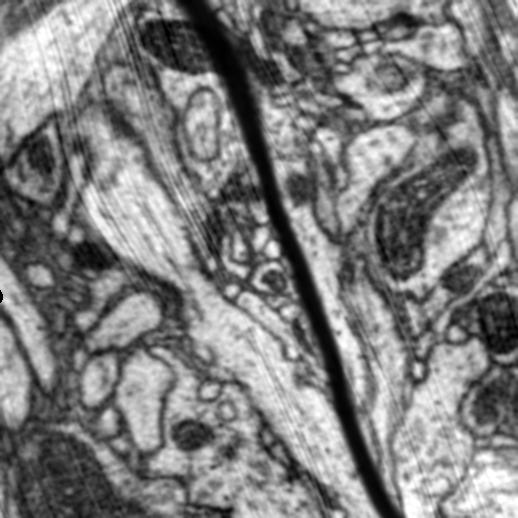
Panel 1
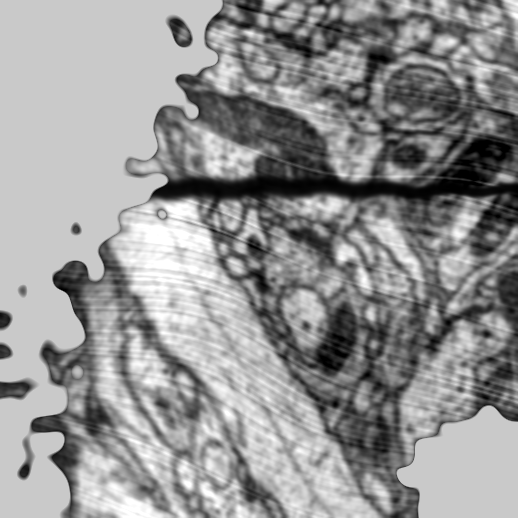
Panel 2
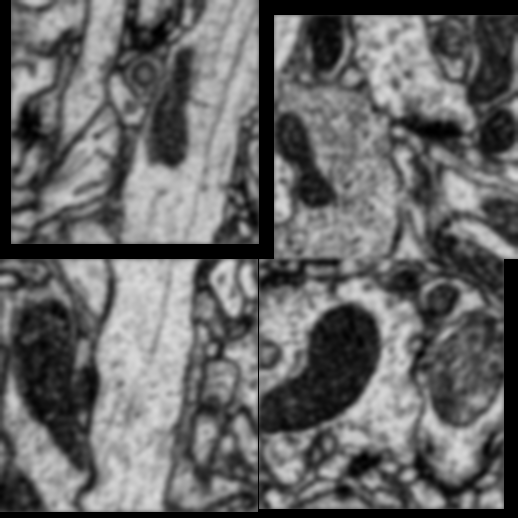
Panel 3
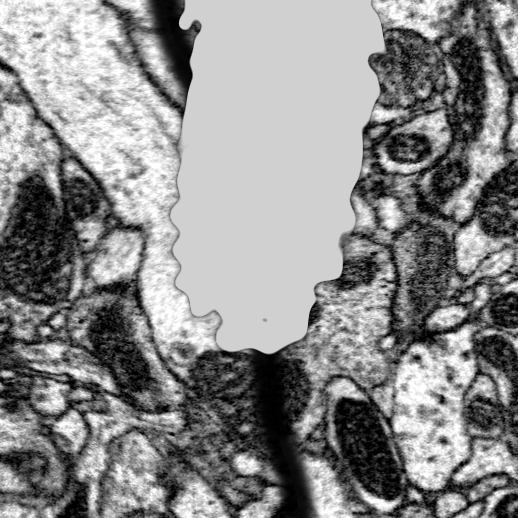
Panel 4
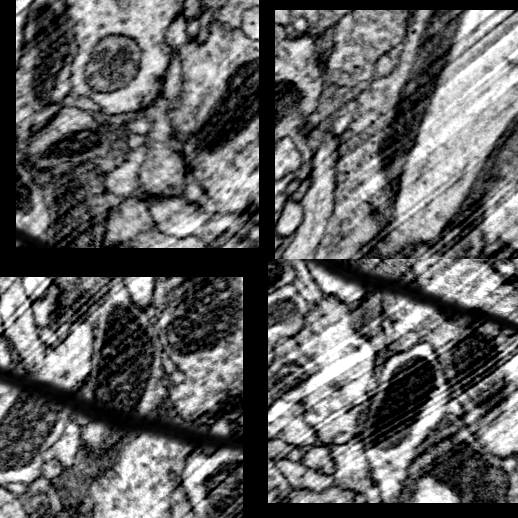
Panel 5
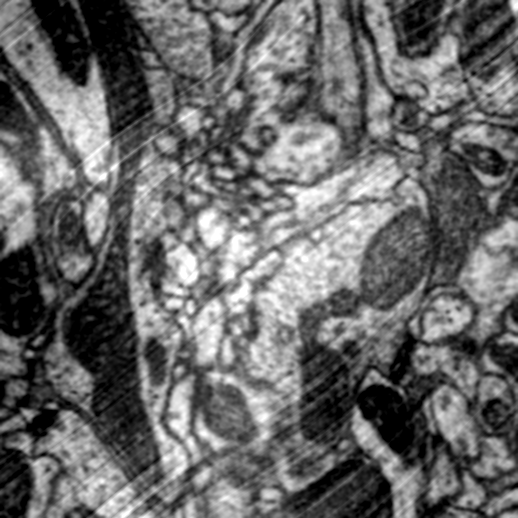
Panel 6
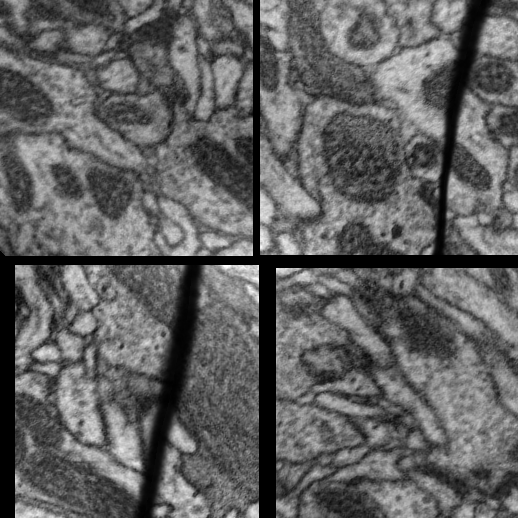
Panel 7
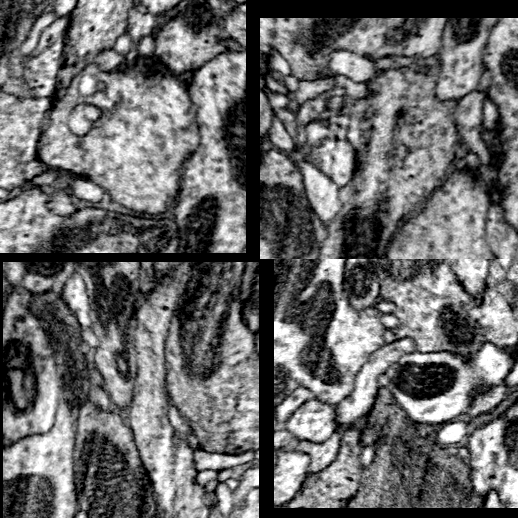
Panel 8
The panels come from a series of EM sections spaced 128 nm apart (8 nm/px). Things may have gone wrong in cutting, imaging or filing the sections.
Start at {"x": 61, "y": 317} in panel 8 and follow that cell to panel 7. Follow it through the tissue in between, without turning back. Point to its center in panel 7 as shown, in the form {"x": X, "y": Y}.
{"x": 324, "y": 74}

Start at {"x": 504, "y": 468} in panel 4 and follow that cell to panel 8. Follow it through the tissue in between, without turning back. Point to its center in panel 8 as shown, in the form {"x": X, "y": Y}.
{"x": 314, "y": 421}

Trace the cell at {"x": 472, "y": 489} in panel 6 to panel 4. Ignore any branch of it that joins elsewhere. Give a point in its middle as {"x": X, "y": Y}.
{"x": 447, "y": 503}

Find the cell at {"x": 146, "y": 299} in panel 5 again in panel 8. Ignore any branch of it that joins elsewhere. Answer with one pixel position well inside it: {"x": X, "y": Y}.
{"x": 148, "y": 117}

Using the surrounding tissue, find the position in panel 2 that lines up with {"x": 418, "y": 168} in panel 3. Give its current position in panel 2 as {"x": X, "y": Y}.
{"x": 441, "y": 285}

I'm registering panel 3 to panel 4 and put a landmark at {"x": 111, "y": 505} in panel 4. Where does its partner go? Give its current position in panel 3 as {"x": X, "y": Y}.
{"x": 23, "y": 62}

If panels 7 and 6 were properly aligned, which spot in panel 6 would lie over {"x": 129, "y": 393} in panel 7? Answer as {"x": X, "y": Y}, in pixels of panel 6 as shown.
{"x": 235, "y": 406}

